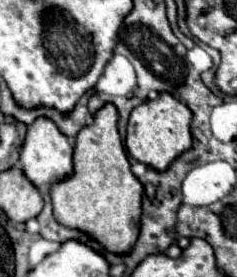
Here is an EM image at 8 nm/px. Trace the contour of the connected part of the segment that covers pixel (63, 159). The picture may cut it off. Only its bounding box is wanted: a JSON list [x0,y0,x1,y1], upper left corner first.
[19,117,73,187]

